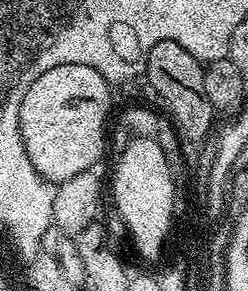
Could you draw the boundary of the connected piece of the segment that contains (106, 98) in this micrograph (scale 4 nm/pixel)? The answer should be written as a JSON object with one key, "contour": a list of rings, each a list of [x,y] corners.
{"contour":[[[64,63],[60,67],[52,67],[52,71],[44,71],[44,75],[40,75],[40,79],[28,87],[24,103],[20,103],[20,131],[28,159],[45,181],[61,183],[99,164],[98,160],[106,149],[106,141],[108,145],[106,120],[110,117],[110,89],[111,82],[100,75],[100,71],[80,63]]]}

